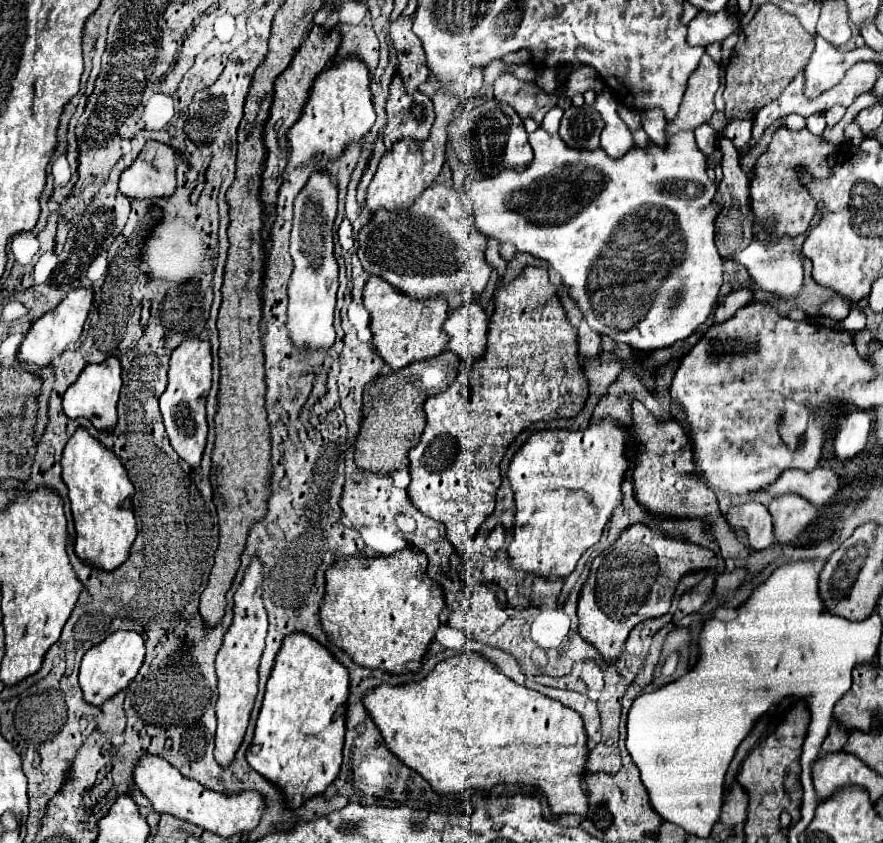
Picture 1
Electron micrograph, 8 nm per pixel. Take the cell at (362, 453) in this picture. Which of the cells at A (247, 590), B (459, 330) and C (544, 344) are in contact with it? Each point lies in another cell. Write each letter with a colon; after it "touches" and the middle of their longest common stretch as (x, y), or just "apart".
A: apart
B: touches (453, 353)
C: touches (425, 418)

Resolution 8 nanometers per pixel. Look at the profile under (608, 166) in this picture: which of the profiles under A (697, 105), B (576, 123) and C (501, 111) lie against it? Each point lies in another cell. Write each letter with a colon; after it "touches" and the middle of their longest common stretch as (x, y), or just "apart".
A: touches (679, 130)
B: touches (574, 147)
C: touches (518, 169)

